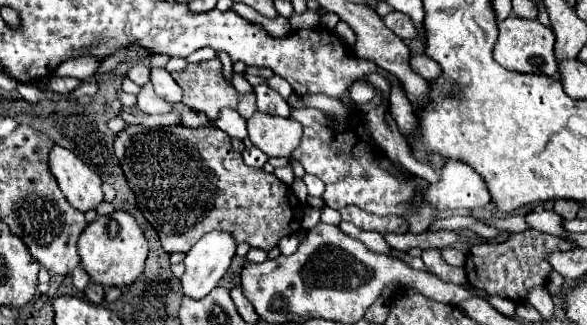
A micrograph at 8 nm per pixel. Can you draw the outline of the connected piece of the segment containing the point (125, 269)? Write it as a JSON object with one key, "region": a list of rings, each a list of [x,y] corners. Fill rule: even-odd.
{"region":[[[114,211],[106,217],[96,217],[78,239],[78,255],[84,271],[94,283],[104,287],[126,287],[132,285],[144,271],[144,261],[148,255],[146,237],[130,213]]]}

